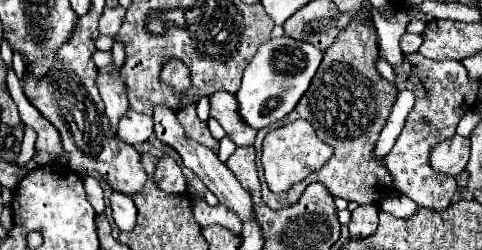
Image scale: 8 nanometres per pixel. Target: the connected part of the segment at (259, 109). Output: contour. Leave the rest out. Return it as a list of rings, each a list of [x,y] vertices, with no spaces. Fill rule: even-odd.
[[[287,36],[269,38],[267,42],[263,42],[243,72],[241,88],[235,92],[241,120],[255,130],[261,130],[283,120],[297,106],[299,98],[309,88],[311,78],[315,76],[321,64],[321,58],[323,52],[315,46]]]

